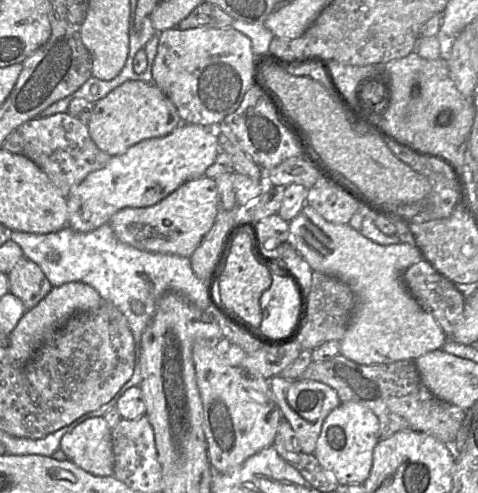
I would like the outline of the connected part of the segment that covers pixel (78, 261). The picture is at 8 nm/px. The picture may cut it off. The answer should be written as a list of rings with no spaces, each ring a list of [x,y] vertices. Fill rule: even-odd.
[[[109,223],[90,232],[78,232],[68,225],[46,234],[12,231],[9,240],[18,244],[23,255],[41,268],[52,287],[83,282],[95,288],[103,301],[112,303],[126,317],[132,331],[136,363],[142,333],[152,319],[159,299],[167,292],[176,292],[211,313],[219,326],[229,321],[211,300],[205,281],[194,273],[190,257],[148,252],[125,244],[117,239]]]

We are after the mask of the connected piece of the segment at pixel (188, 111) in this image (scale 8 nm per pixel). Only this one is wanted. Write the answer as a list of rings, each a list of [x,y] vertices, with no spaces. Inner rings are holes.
[[[231,26],[225,28],[194,28],[188,30],[179,30],[177,27],[175,27],[158,33],[159,42],[157,54],[152,67],[152,83],[160,88],[173,102],[173,104],[177,108],[182,123],[196,124],[209,128],[215,128],[226,116],[232,114],[237,110],[244,98],[245,93],[253,86],[251,75],[254,53],[252,51],[251,40],[243,33],[235,30]]]

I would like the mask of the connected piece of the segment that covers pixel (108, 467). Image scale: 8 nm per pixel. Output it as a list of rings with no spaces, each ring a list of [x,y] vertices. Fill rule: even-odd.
[[[103,416],[88,418],[64,434],[59,449],[67,459],[95,476],[113,475],[111,429]]]

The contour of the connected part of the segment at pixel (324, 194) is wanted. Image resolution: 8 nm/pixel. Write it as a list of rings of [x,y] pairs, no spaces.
[[[323,179],[308,189],[306,203],[325,220],[339,224],[349,224],[359,206],[363,206],[357,199]]]

